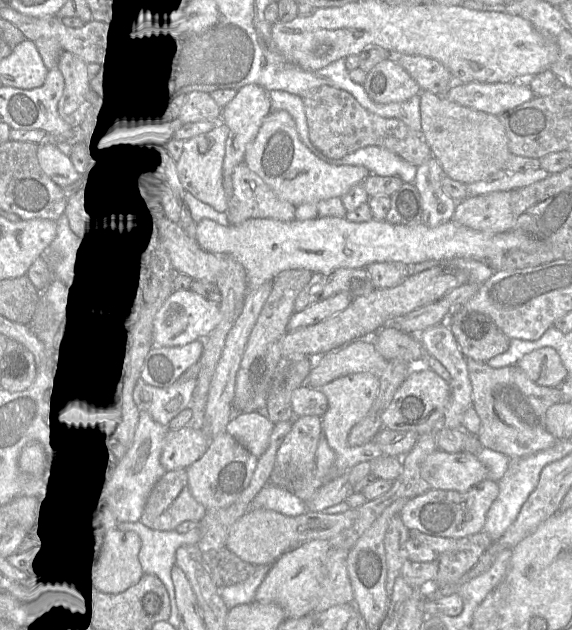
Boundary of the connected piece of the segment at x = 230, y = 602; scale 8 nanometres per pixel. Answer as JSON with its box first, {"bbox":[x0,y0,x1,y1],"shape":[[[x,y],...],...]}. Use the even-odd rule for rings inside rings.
{"bbox":[220,564,273,609],"shape":[[[273,564],[256,565],[259,566],[245,581],[220,588],[220,596],[228,609],[254,601],[258,587]]]}

